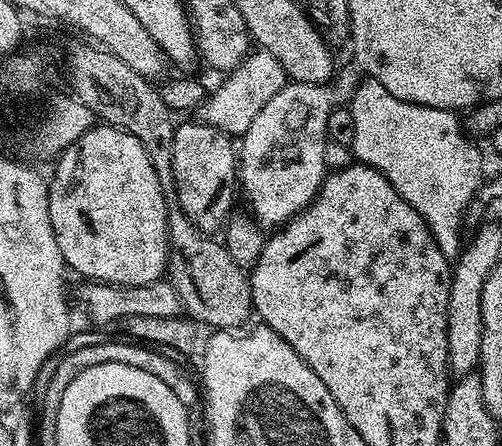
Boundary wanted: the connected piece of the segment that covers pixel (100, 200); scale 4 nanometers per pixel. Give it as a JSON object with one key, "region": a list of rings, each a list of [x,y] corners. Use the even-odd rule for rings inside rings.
{"region":[[[92,126],[88,132],[81,134],[70,146],[63,149],[58,157],[59,165],[55,173],[49,176],[49,218],[53,222],[53,234],[57,238],[57,246],[63,255],[63,263],[68,269],[80,272],[83,278],[100,284],[118,284],[120,286],[141,286],[152,283],[164,275],[167,267],[167,208],[165,198],[161,194],[157,173],[145,154],[144,147],[129,132],[110,126]]]}

